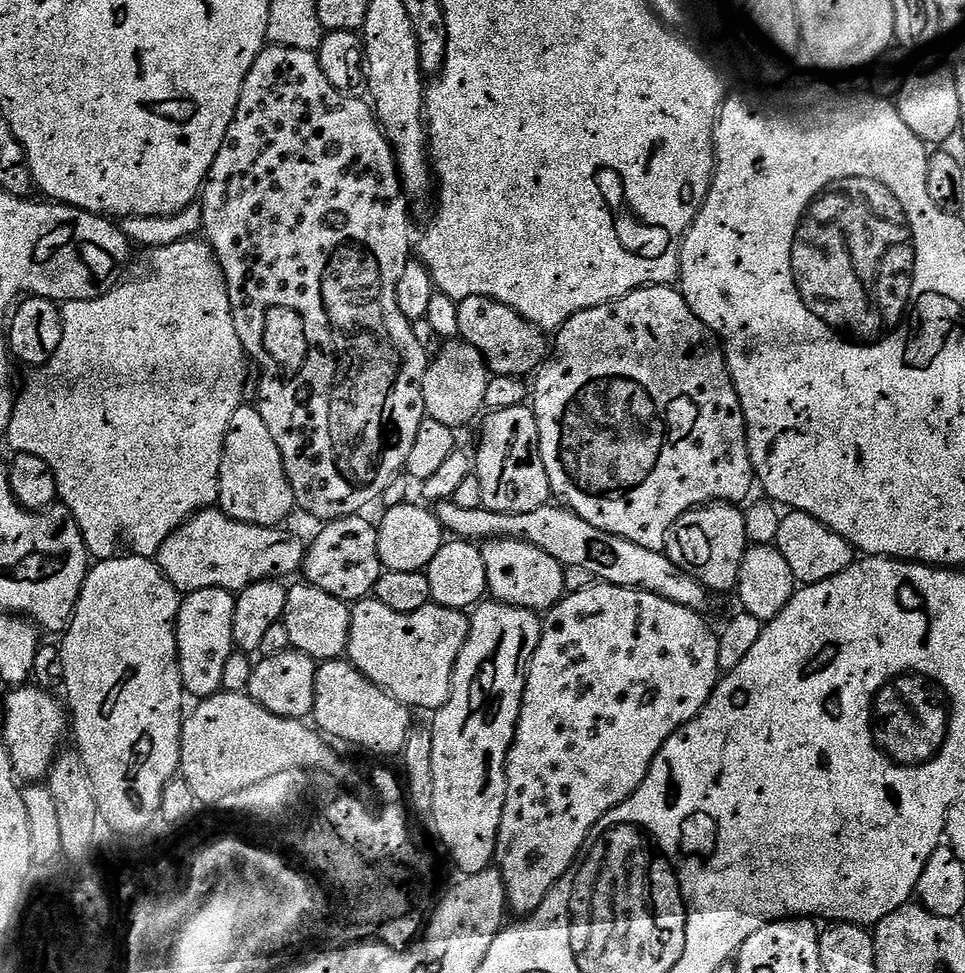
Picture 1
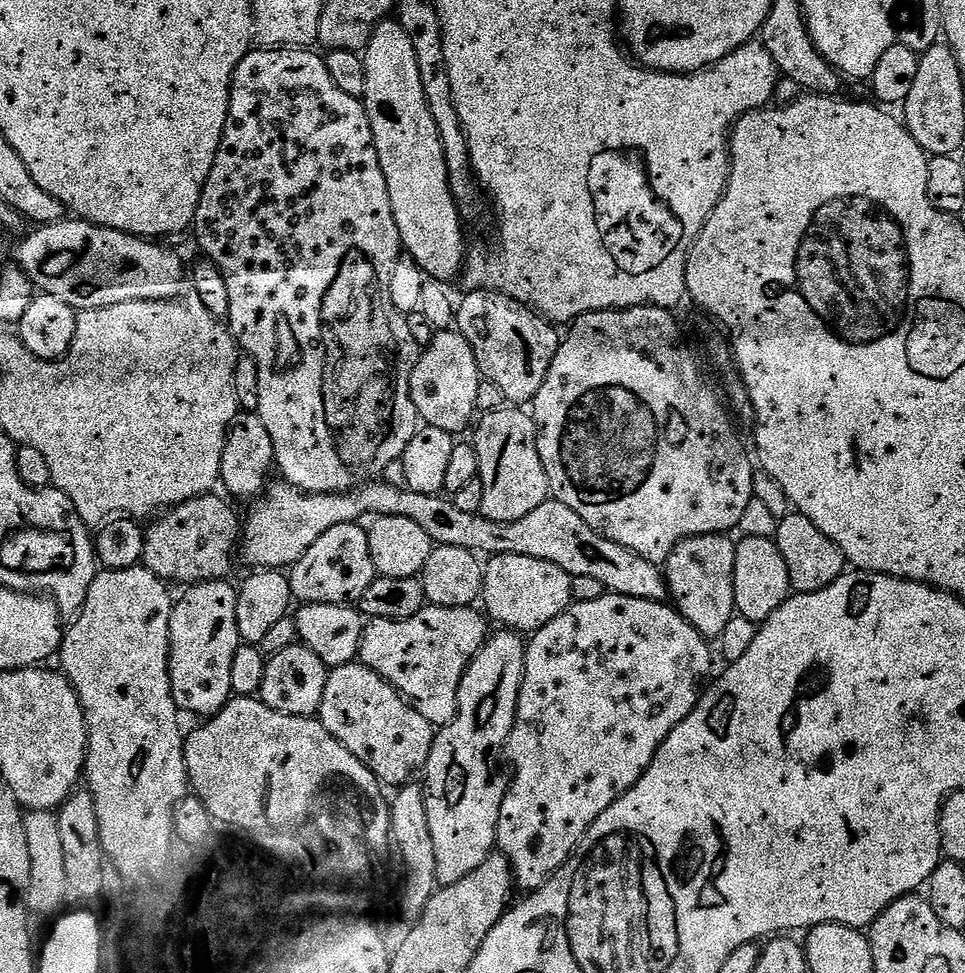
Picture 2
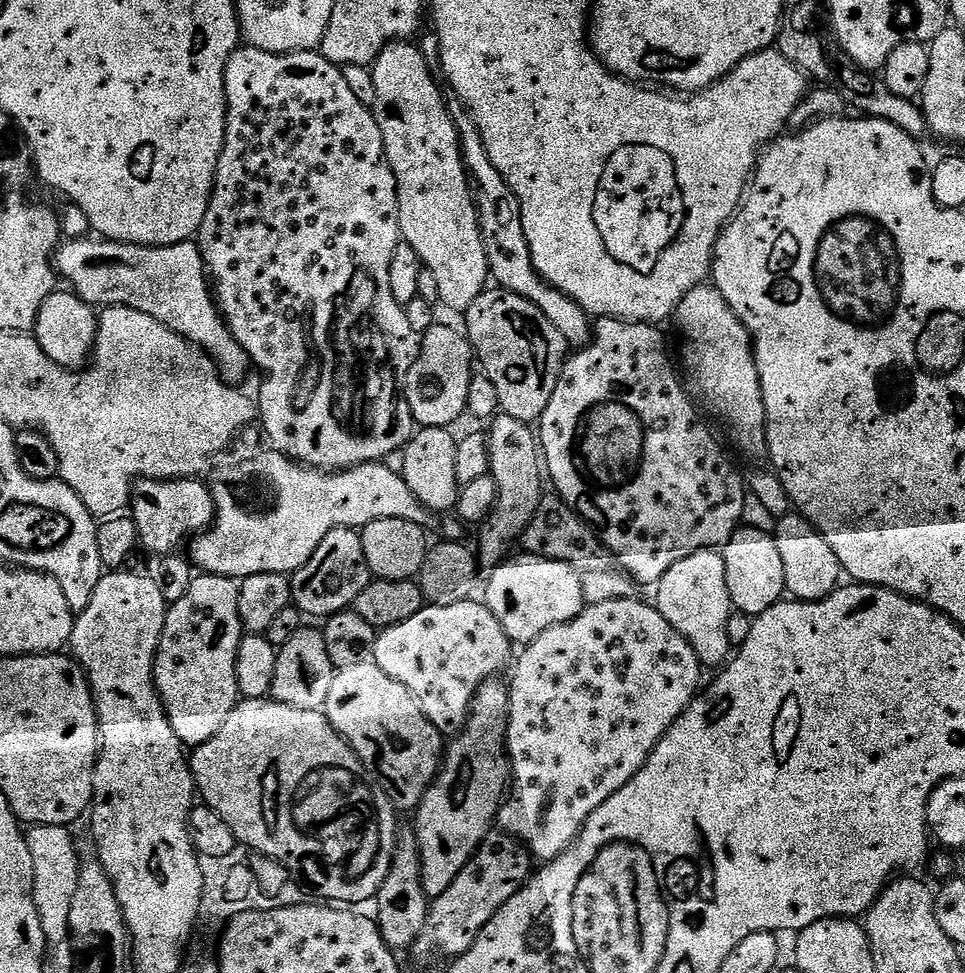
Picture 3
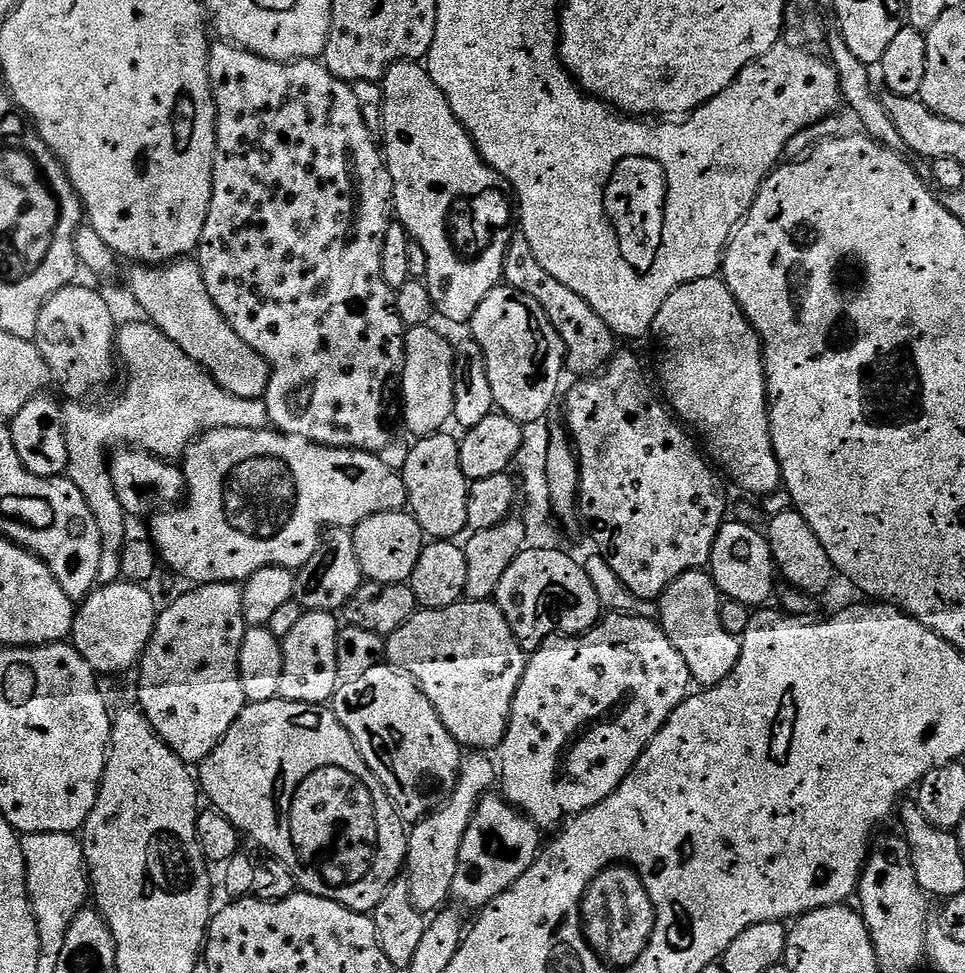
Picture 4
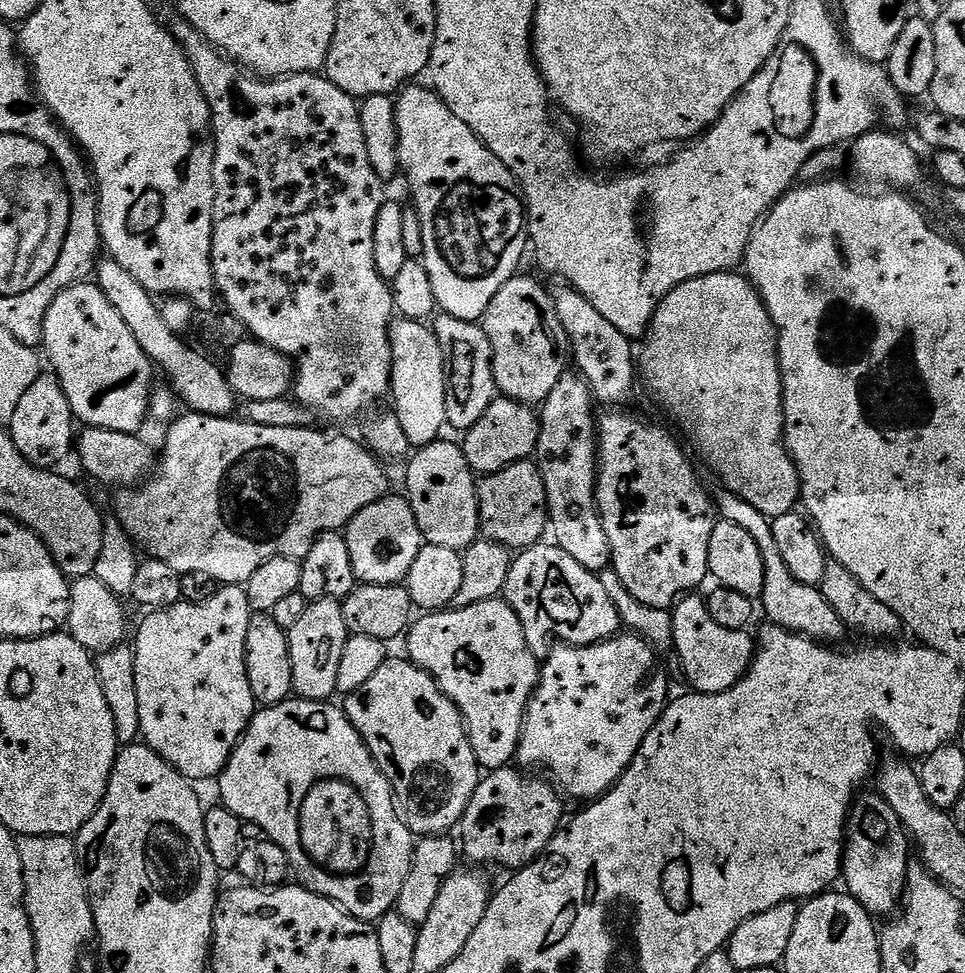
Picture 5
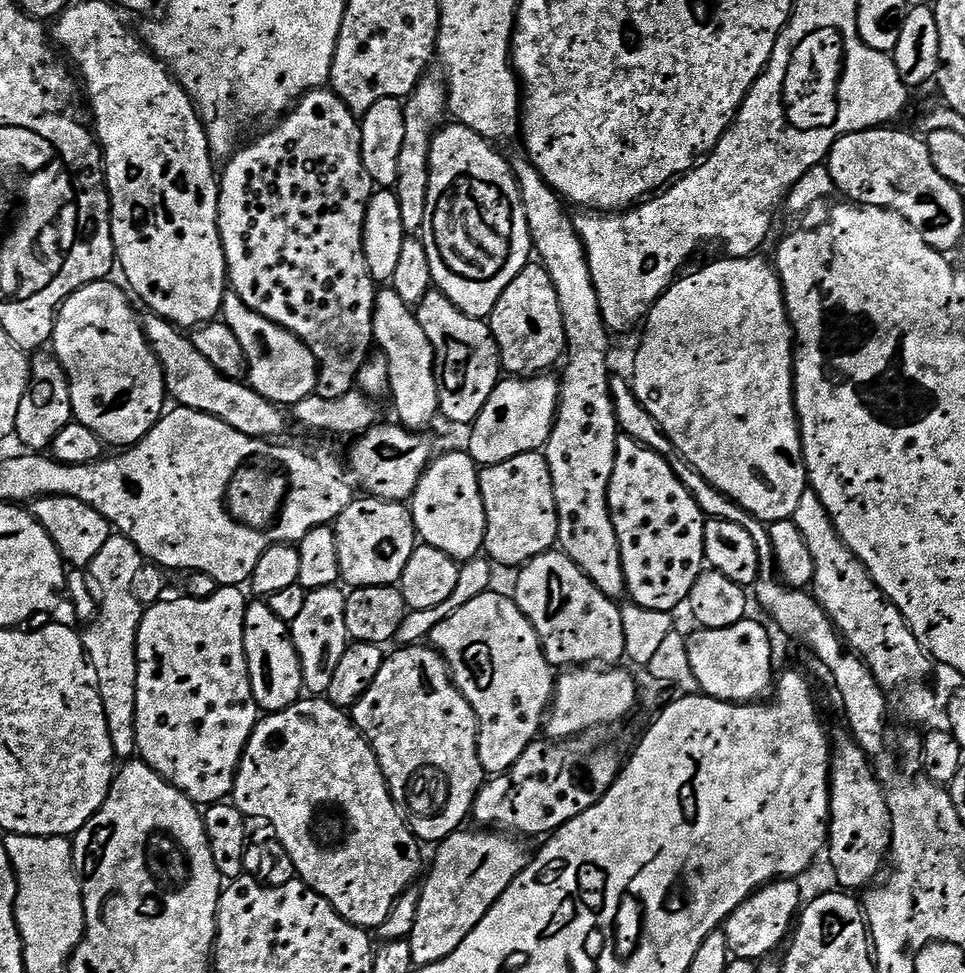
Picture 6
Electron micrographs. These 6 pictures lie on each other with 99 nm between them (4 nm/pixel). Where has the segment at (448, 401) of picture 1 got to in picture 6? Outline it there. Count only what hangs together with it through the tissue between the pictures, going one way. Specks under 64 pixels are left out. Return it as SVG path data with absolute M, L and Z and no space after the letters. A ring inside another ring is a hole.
M390 286L379 289L375 298L373 343L379 351L386 354L387 365L390 367L388 375L388 391L390 401L396 407L395 419L409 430L424 430L432 419L437 419L440 411L438 398L438 382L436 381L436 351L430 346L430 338L426 338L426 330L418 326L418 318L413 305L402 302L398 294L394 294Z

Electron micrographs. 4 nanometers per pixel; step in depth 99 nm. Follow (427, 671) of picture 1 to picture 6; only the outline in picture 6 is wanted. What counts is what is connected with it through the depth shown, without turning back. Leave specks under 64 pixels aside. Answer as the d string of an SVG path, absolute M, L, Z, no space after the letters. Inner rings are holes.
M496 591L483 592L478 594L478 598L466 602L466 606L450 614L446 622L434 626L430 637L431 647L447 662L453 682L466 702L470 702L478 718L478 758L489 777L509 772L514 762L522 758L526 746L533 744L541 735L548 709L552 706L552 698L556 694L557 682L554 665L546 658L542 642L526 614L522 614L511 595L503 596Z

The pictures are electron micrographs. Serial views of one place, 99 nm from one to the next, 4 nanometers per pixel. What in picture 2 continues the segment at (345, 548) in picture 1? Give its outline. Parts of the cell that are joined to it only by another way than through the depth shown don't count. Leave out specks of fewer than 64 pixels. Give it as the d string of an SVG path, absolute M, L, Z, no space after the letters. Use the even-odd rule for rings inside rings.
M363 523L339 524L326 530L297 564L291 565L288 581L293 597L305 604L355 605L376 581L374 558L370 558L368 528Z

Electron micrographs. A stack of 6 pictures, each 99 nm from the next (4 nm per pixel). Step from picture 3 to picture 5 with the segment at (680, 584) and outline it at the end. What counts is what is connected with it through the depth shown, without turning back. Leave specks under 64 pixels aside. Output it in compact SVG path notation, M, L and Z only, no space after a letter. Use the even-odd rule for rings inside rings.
M689 594L676 601L671 609L673 636L671 647L684 667L684 676L693 684L700 694L713 696L730 690L752 667L754 659L754 640L748 637L747 631L735 632L718 626L710 618L703 595Z

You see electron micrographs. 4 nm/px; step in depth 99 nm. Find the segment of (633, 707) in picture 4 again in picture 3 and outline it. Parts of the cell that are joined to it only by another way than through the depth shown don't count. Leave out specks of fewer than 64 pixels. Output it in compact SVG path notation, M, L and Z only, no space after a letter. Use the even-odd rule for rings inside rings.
M635 598L587 605L578 614L578 618L570 622L562 622L558 626L550 626L550 630L542 630L538 638L523 645L521 652L524 653L521 656L519 653L511 665L512 680L507 681L508 738L506 741L506 755L510 761L510 791L501 803L498 824L509 836L516 837L535 859L537 856L540 862L557 860L575 842L577 834L590 818L590 814L594 814L598 806L602 806L614 793L622 790L622 786L626 786L626 782L630 782L630 778L634 778L638 770L642 770L654 746L658 746L658 742L668 733L672 723L688 709L701 687L702 665L698 654L694 654L694 646L690 646L690 642L686 642L686 638L682 638L682 634L678 634L678 630L674 630L674 626L670 626L666 618L662 618L657 608L651 603L643 604L641 600Z

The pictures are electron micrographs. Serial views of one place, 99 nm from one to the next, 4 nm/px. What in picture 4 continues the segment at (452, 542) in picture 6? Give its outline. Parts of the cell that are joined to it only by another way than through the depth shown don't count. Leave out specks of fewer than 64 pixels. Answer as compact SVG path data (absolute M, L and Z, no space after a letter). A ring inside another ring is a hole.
M441 430L435 436L425 436L417 439L409 450L409 458L403 468L404 485L408 491L407 507L413 518L420 523L420 529L425 537L432 540L452 540L460 531L468 528L468 489L470 482L462 474L460 465L460 445L457 437L447 436L447 431Z

